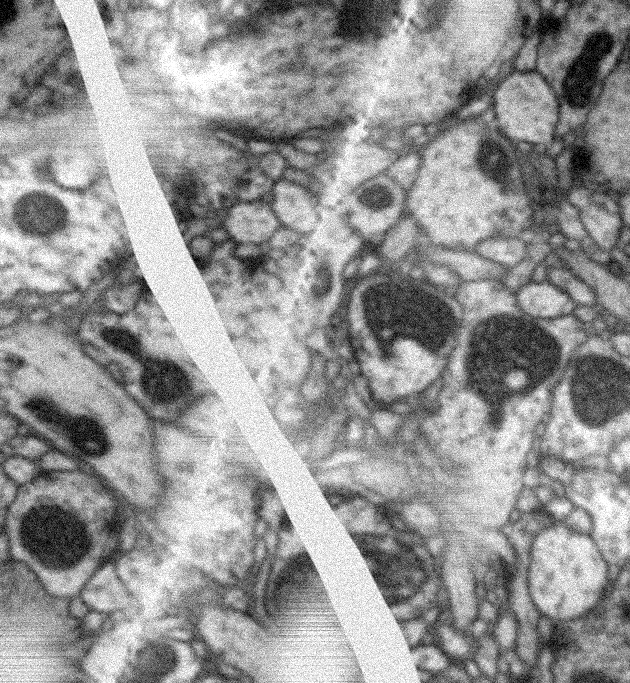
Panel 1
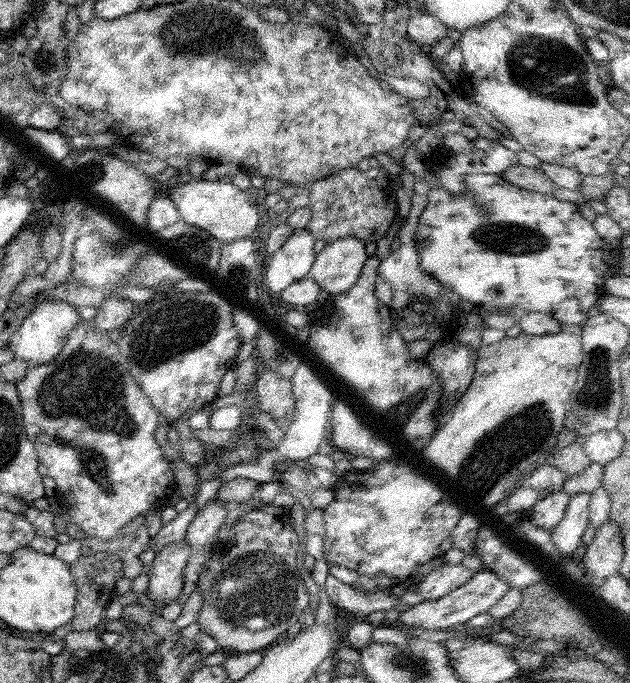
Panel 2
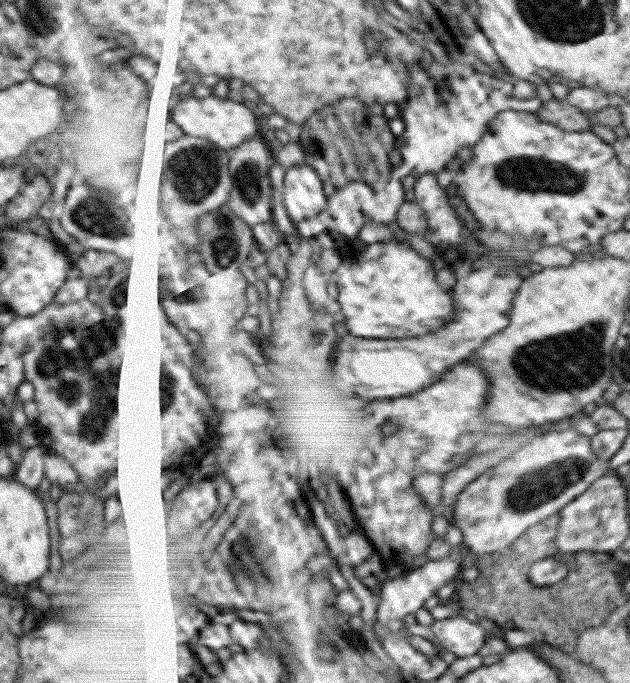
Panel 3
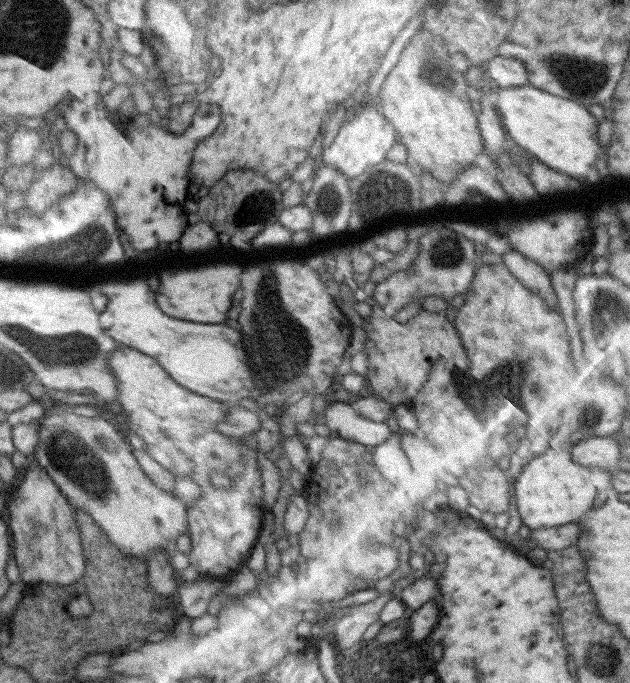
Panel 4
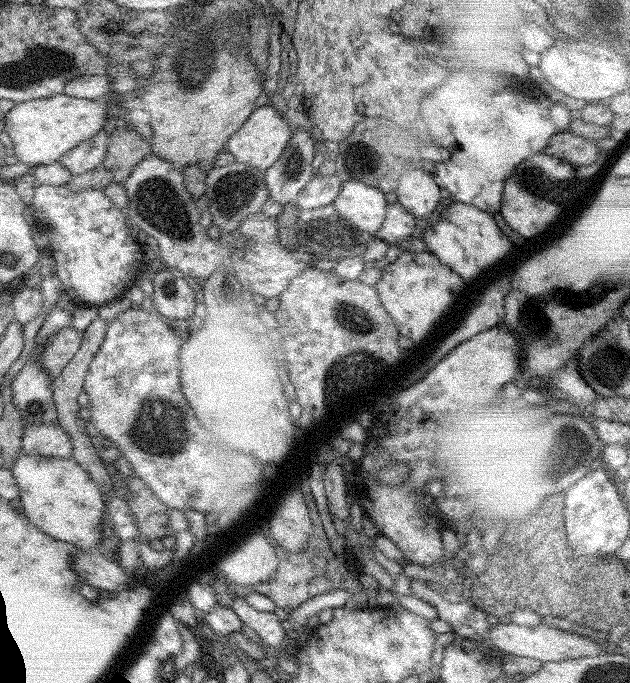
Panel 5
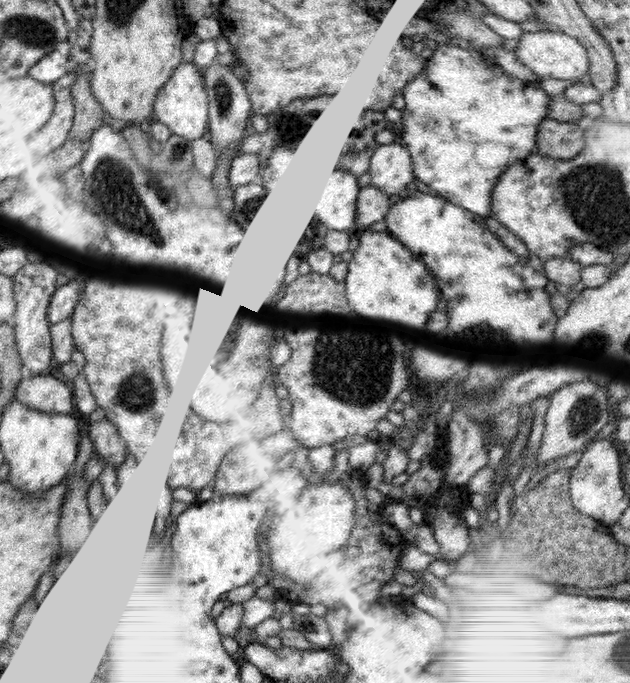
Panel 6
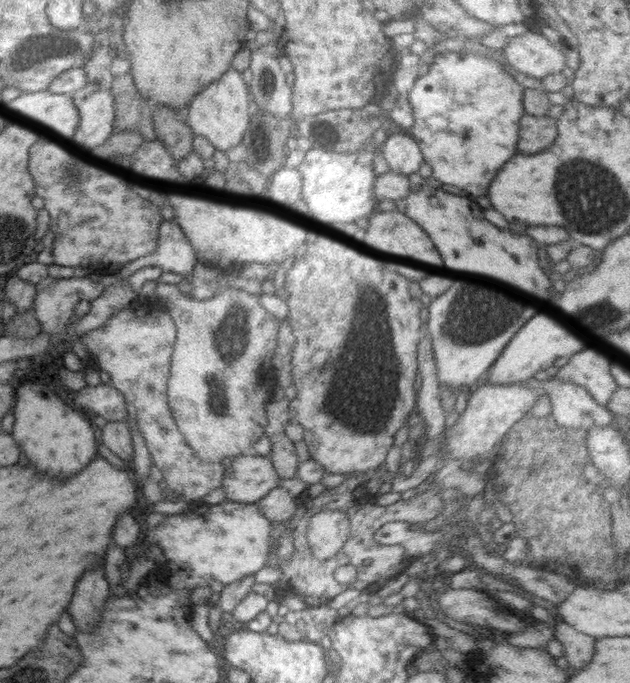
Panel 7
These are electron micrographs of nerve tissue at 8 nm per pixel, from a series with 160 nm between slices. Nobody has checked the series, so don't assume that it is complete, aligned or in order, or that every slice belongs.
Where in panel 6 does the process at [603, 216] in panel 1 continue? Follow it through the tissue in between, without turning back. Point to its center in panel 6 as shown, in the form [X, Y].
[56, 131]

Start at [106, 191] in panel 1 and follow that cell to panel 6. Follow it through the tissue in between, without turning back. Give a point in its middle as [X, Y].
[617, 188]

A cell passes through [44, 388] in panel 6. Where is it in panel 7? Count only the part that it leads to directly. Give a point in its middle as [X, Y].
[107, 403]

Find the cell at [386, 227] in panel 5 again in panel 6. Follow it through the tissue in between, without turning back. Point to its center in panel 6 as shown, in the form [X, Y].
[371, 205]

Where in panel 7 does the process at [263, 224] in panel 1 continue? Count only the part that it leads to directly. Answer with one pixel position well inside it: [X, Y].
[401, 154]

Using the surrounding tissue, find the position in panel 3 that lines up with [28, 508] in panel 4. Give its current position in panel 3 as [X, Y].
[606, 499]

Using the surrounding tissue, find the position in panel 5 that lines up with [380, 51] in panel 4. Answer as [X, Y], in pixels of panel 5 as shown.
[251, 73]

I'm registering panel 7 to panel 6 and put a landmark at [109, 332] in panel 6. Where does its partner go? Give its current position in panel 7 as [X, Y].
[125, 353]

